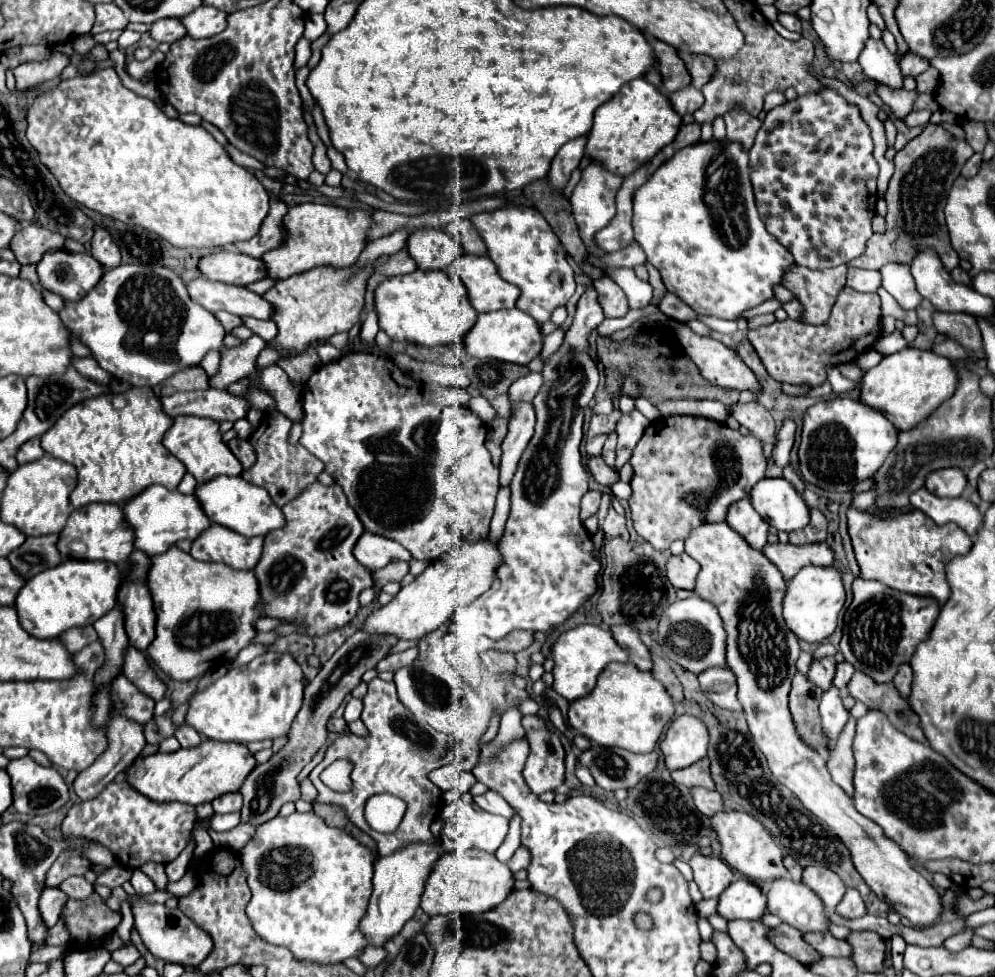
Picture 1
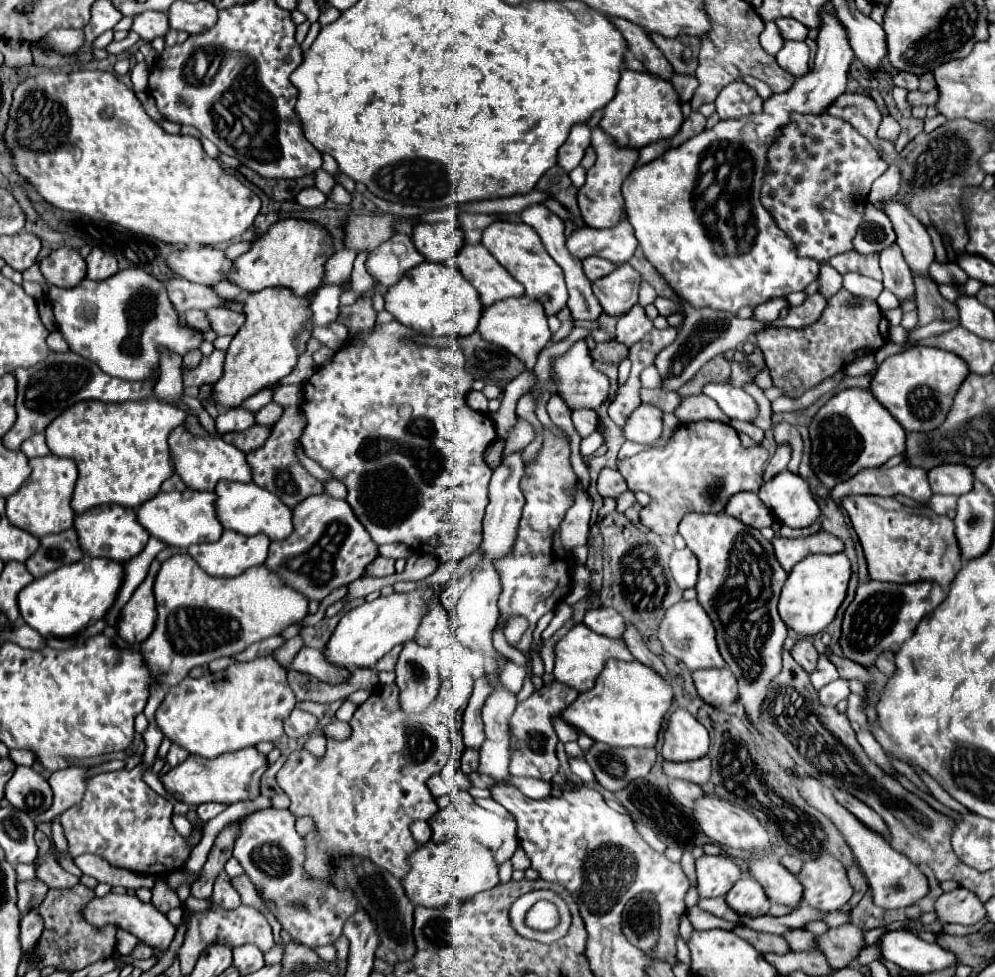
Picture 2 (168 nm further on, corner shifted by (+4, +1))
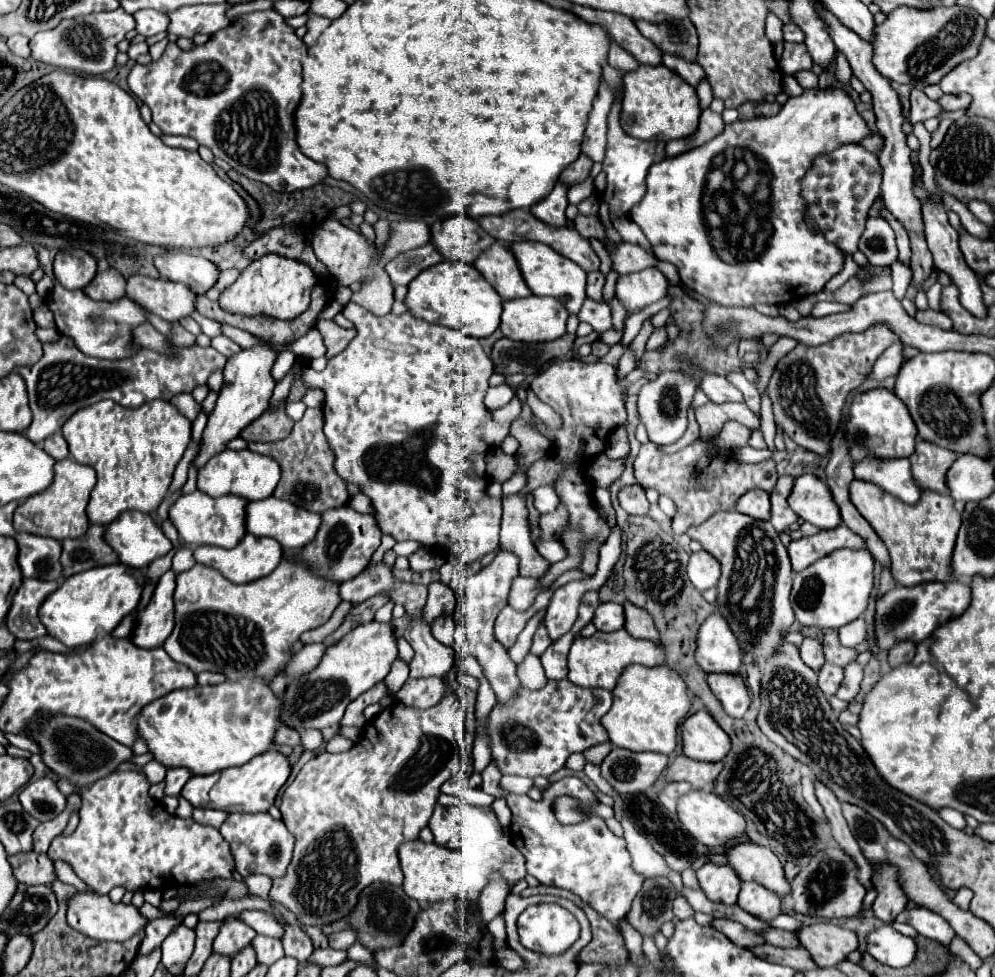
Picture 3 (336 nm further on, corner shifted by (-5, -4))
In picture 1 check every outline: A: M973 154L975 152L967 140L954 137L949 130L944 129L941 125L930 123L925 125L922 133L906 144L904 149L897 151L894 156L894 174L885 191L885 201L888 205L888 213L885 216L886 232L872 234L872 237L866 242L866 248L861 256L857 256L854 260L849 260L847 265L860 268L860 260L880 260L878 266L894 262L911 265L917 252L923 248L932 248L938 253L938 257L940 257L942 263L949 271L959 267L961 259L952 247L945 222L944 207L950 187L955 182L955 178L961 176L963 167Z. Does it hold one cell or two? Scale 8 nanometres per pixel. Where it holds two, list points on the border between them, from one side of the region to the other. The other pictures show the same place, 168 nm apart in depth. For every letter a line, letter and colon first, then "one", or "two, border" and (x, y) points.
A: one

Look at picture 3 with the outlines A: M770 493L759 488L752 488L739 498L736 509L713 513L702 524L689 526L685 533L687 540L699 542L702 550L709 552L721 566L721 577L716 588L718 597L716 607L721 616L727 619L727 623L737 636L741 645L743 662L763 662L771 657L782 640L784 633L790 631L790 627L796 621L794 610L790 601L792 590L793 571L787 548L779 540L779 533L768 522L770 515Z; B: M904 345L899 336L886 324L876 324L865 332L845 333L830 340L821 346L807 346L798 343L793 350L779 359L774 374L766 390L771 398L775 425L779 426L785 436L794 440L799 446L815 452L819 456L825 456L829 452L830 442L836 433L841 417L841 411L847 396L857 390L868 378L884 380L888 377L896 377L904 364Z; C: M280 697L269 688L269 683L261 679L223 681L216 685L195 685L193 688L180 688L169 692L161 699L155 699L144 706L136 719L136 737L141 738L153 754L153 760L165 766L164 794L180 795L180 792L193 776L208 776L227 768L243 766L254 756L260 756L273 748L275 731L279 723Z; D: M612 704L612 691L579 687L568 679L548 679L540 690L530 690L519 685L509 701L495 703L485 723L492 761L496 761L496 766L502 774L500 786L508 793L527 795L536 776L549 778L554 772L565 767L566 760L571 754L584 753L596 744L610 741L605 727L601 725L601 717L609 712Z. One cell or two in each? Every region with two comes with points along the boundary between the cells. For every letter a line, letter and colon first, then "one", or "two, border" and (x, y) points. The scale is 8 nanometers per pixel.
A: two, border (735, 509), (751, 515), (767, 521)
B: two, border (898, 340), (874, 362), (870, 377)
C: two, border (167, 769), (169, 767), (183, 767), (190, 775)
D: two, border (502, 775), (514, 774), (532, 779)

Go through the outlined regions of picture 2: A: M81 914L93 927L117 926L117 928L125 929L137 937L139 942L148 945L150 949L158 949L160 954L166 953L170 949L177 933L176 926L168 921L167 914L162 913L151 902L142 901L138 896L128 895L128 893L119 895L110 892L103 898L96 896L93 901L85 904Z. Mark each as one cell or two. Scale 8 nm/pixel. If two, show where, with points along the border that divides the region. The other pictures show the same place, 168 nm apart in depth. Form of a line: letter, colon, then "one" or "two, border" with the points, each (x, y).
A: one

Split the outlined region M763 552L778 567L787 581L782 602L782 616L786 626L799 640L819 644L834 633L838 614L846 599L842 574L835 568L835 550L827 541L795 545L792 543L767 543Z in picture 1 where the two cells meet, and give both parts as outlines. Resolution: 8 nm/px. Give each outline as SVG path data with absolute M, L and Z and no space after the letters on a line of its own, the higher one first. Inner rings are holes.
M827 541L795 545L792 543L767 543L763 552L778 567L782 576L790 580L799 570L810 564L832 566L835 550Z
M804 566L794 578L787 580L786 593L782 602L782 616L786 626L799 640L819 644L827 641L834 633L838 614L846 599L842 574L832 566Z

